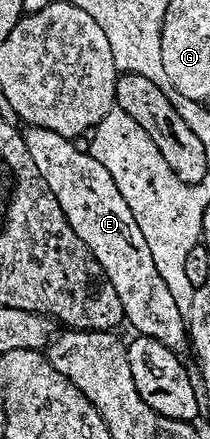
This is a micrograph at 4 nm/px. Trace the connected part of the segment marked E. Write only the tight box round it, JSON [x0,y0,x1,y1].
[23,126,189,350]

